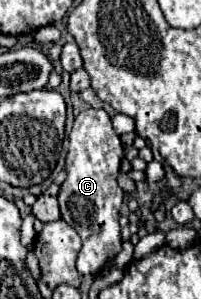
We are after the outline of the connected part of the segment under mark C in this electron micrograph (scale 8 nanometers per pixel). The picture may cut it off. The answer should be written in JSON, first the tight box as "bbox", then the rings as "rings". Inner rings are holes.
{"bbox":[59,109,123,275],"rings":[[[105,109],[81,111],[75,117],[69,133],[69,151],[65,163],[67,179],[59,193],[61,217],[83,239],[83,249],[77,257],[77,269],[81,275],[97,275],[103,265],[121,251],[119,207],[123,203],[123,189],[117,185],[121,157],[123,145],[111,127],[109,113]]]}

